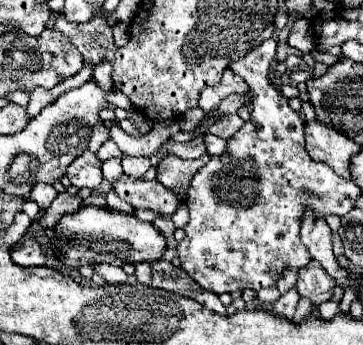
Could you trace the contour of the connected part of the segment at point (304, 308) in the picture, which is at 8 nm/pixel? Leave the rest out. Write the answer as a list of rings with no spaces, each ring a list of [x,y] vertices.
[[[301,297],[298,302],[292,321],[294,323],[302,322],[310,314],[311,310],[312,303],[309,301],[309,299],[307,299],[306,297]]]

